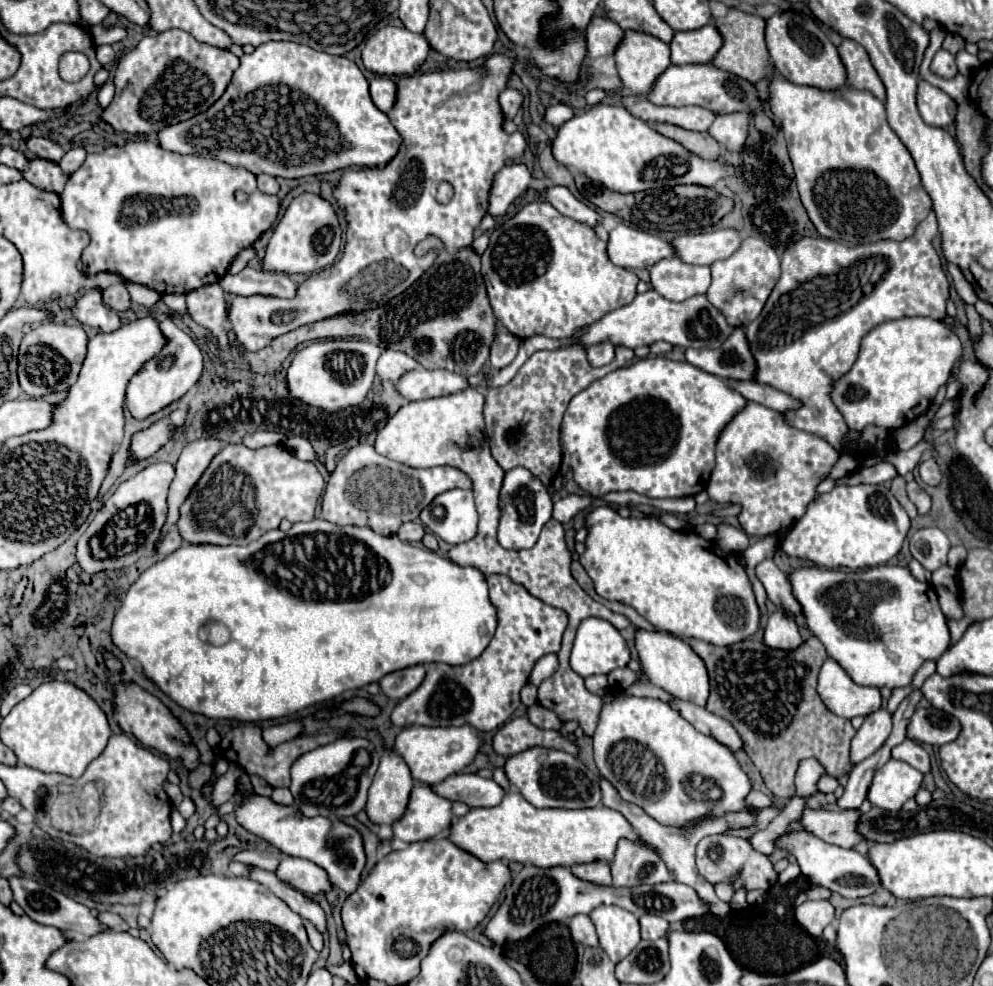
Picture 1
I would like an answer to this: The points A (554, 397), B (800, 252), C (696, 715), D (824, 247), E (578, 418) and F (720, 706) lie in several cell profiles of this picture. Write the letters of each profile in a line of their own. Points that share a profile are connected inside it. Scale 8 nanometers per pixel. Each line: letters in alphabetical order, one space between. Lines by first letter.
A
B D
C
E
F

